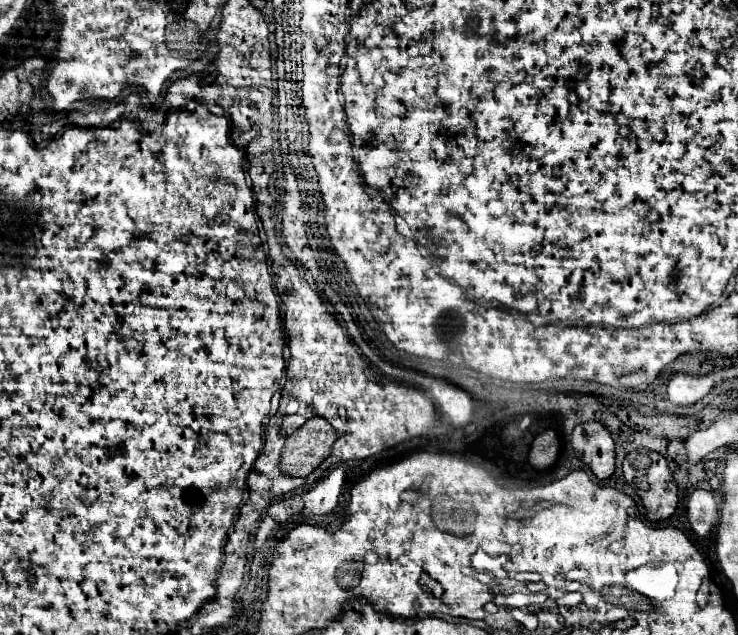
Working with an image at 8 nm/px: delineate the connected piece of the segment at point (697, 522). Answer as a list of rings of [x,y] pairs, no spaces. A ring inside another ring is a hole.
[[[696,489],[688,499],[688,521],[698,537],[706,537],[718,523],[718,503],[712,491]]]

